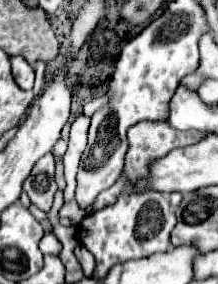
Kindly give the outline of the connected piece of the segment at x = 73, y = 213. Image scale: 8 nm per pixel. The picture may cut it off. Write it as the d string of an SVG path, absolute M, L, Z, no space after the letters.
M75 200L65 203L59 211L59 217L71 219L73 226L75 227L79 227L81 221L85 218L86 215L86 212L78 206Z

